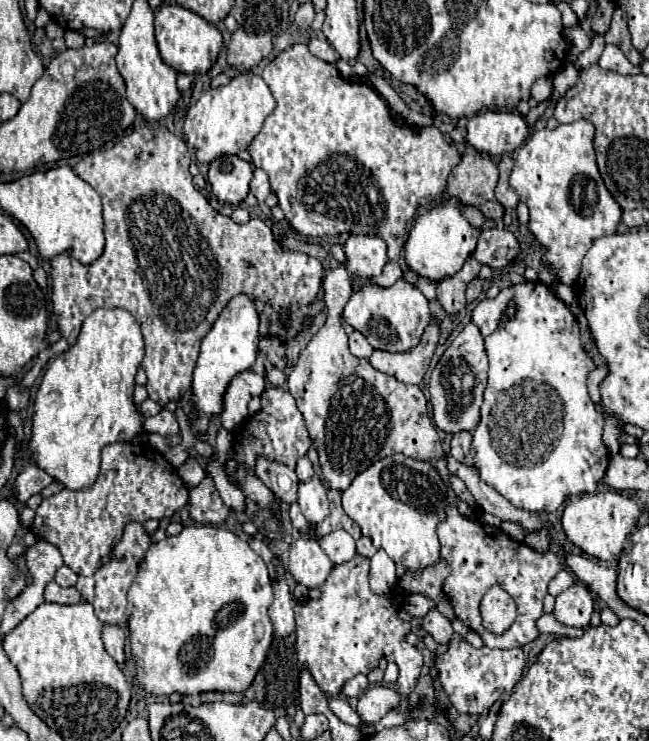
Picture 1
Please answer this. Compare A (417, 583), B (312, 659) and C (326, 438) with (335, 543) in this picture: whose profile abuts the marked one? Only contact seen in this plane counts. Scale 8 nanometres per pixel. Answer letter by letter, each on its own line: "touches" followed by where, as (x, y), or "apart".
A: apart
B: touches (348, 560)
C: apart

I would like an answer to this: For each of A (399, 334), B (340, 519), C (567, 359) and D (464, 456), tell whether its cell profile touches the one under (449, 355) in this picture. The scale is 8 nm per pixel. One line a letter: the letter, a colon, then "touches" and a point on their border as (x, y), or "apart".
A: apart
B: apart
C: touches (486, 372)
D: touches (463, 430)

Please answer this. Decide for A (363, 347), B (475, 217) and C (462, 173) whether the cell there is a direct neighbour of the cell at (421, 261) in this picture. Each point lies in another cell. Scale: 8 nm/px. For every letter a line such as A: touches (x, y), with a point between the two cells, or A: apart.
A: apart
B: touches (467, 219)
C: touches (455, 198)

